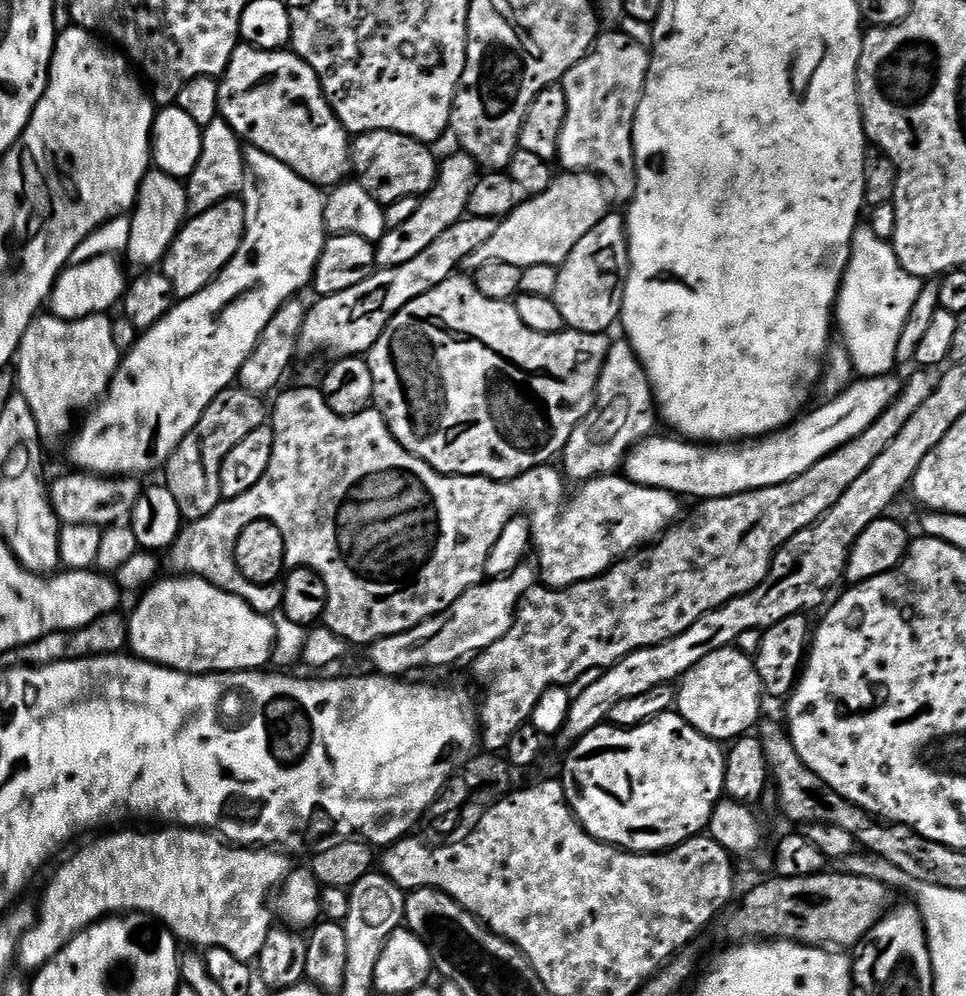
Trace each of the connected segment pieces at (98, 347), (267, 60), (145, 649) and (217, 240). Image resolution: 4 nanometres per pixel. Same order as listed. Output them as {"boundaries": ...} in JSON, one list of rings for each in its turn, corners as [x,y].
{"boundaries":[[[[37,315],[26,326],[26,334],[22,334],[14,371],[18,394],[30,406],[41,437],[60,436],[68,427],[71,429],[72,415],[91,409],[107,392],[121,359],[122,353],[114,346],[112,320],[107,315],[81,320]]],[[[239,43],[226,66],[224,75],[219,77],[218,106],[219,119],[225,120],[238,134],[248,132],[251,147],[258,148],[278,158],[314,186],[328,184],[336,186],[350,172],[350,134],[334,114],[330,102],[324,97],[320,79],[304,59],[291,50],[271,52],[253,48],[251,44]]],[[[180,576],[172,579],[176,580],[161,579],[147,589],[137,599],[141,600],[137,602],[132,617],[127,617],[127,647],[131,655],[195,676],[204,676],[207,672],[255,672],[271,661],[272,647],[276,641],[271,615],[254,610],[242,598],[201,577]]],[[[233,198],[223,200],[210,210],[195,213],[179,225],[177,234],[164,253],[162,271],[172,287],[173,297],[185,300],[202,290],[230,262],[232,253],[238,250],[244,233],[244,202]]]]}

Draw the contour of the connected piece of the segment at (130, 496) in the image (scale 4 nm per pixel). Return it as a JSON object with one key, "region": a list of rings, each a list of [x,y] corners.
{"region":[[[79,470],[69,471],[69,476],[60,476],[56,481],[51,481],[48,497],[52,509],[61,525],[73,524],[82,526],[89,524],[101,530],[124,521],[132,515],[134,506],[138,502],[142,491],[139,479],[131,476],[94,476]]]}

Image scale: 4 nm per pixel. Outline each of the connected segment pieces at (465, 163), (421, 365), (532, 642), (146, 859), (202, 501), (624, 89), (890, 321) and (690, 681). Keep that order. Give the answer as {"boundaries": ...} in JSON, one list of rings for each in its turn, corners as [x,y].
{"boundaries":[[[[459,154],[452,156],[448,161],[441,163],[438,168],[436,183],[429,192],[419,197],[416,209],[410,218],[393,228],[388,228],[374,244],[374,264],[377,269],[402,266],[402,262],[410,262],[410,258],[418,258],[422,250],[438,234],[445,232],[457,220],[465,215],[468,205],[468,193],[478,176],[478,165],[471,156]]],[[[453,274],[446,277],[438,286],[434,286],[434,290],[426,290],[426,294],[414,298],[414,302],[406,302],[406,306],[402,306],[402,310],[398,310],[398,314],[394,314],[394,318],[390,318],[390,322],[386,326],[386,330],[382,330],[378,342],[374,342],[374,346],[366,353],[366,359],[370,366],[370,378],[374,378],[372,404],[376,411],[382,414],[382,418],[387,422],[388,428],[394,434],[396,441],[410,454],[414,454],[418,458],[425,460],[435,472],[442,472],[445,476],[489,476],[491,480],[513,480],[514,477],[520,476],[523,472],[530,471],[531,468],[539,468],[547,465],[549,462],[552,462],[555,456],[557,459],[563,453],[570,434],[574,434],[578,422],[582,422],[584,415],[592,409],[592,399],[596,396],[598,378],[600,377],[600,371],[602,370],[604,359],[608,353],[609,343],[609,337],[602,332],[598,334],[586,334],[585,332],[565,330],[558,334],[538,334],[534,330],[530,330],[530,326],[526,326],[526,322],[522,322],[522,318],[518,318],[518,310],[516,309],[515,303],[506,300],[486,298],[486,294],[482,294],[482,290],[478,290],[478,286],[467,275],[459,276],[459,274]]],[[[916,370],[901,387],[898,398],[870,427],[862,430],[858,438],[846,442],[846,446],[822,458],[822,462],[814,462],[806,474],[798,474],[790,482],[782,482],[778,486],[734,494],[730,498],[699,501],[695,505],[696,516],[690,517],[688,524],[677,523],[655,544],[624,557],[593,580],[578,582],[569,588],[533,588],[521,600],[506,634],[471,661],[474,675],[496,676],[484,692],[484,701],[481,699],[478,704],[478,724],[482,729],[483,747],[485,744],[492,748],[488,750],[507,749],[510,738],[514,738],[514,730],[531,721],[534,706],[538,706],[538,698],[542,698],[546,690],[569,686],[588,670],[611,668],[632,652],[666,642],[682,634],[682,630],[690,630],[690,626],[694,626],[702,614],[710,614],[723,604],[754,590],[766,578],[781,546],[790,542],[794,534],[817,524],[834,506],[834,502],[838,502],[846,490],[850,490],[851,484],[874,463],[874,458],[878,458],[878,454],[882,454],[882,450],[886,450],[886,446],[898,438],[902,426],[910,422],[914,410],[918,410],[918,406],[930,398],[933,387],[933,373]]],[[[168,826],[163,829],[165,832],[116,832],[113,836],[104,836],[101,840],[96,840],[93,844],[88,844],[77,856],[72,856],[56,872],[56,877],[48,884],[48,889],[44,892],[44,901],[38,908],[38,919],[32,927],[24,933],[18,945],[18,964],[31,970],[39,970],[45,964],[56,957],[64,947],[75,938],[79,932],[92,927],[93,924],[111,918],[117,914],[143,914],[152,917],[153,920],[164,925],[177,941],[188,944],[197,944],[197,949],[207,950],[210,948],[221,948],[230,950],[234,958],[255,961],[260,955],[260,951],[266,946],[268,935],[272,933],[274,927],[274,912],[268,909],[268,899],[273,899],[274,893],[283,885],[284,879],[294,870],[294,860],[291,855],[280,850],[273,850],[268,846],[229,846],[219,835],[208,830],[197,830],[195,828],[181,828],[179,826]]],[[[229,386],[221,390],[206,406],[202,418],[178,442],[171,458],[162,469],[163,483],[174,494],[174,502],[178,502],[178,510],[185,521],[201,520],[216,509],[221,502],[220,471],[222,458],[250,434],[250,430],[265,427],[270,416],[269,405],[259,396],[250,394],[239,386]]],[[[621,30],[605,31],[596,39],[586,58],[582,58],[582,62],[575,64],[566,73],[562,81],[566,94],[566,118],[562,122],[562,130],[556,143],[556,156],[565,173],[591,172],[592,175],[599,176],[613,193],[631,193],[636,172],[636,155],[632,145],[634,118],[638,114],[638,106],[642,102],[646,86],[649,55],[649,49],[643,48]]],[[[860,226],[852,235],[848,264],[844,271],[844,279],[840,281],[840,293],[836,296],[834,324],[838,329],[839,339],[852,363],[852,371],[857,377],[887,376],[897,367],[898,338],[902,338],[902,330],[906,326],[906,318],[910,318],[910,310],[914,310],[914,302],[918,302],[918,294],[922,287],[921,277],[910,274],[898,262],[896,252],[885,237],[877,234],[871,226]]],[[[735,646],[706,655],[681,677],[676,689],[679,715],[717,743],[726,744],[751,733],[762,718],[764,691],[755,659]]]]}

